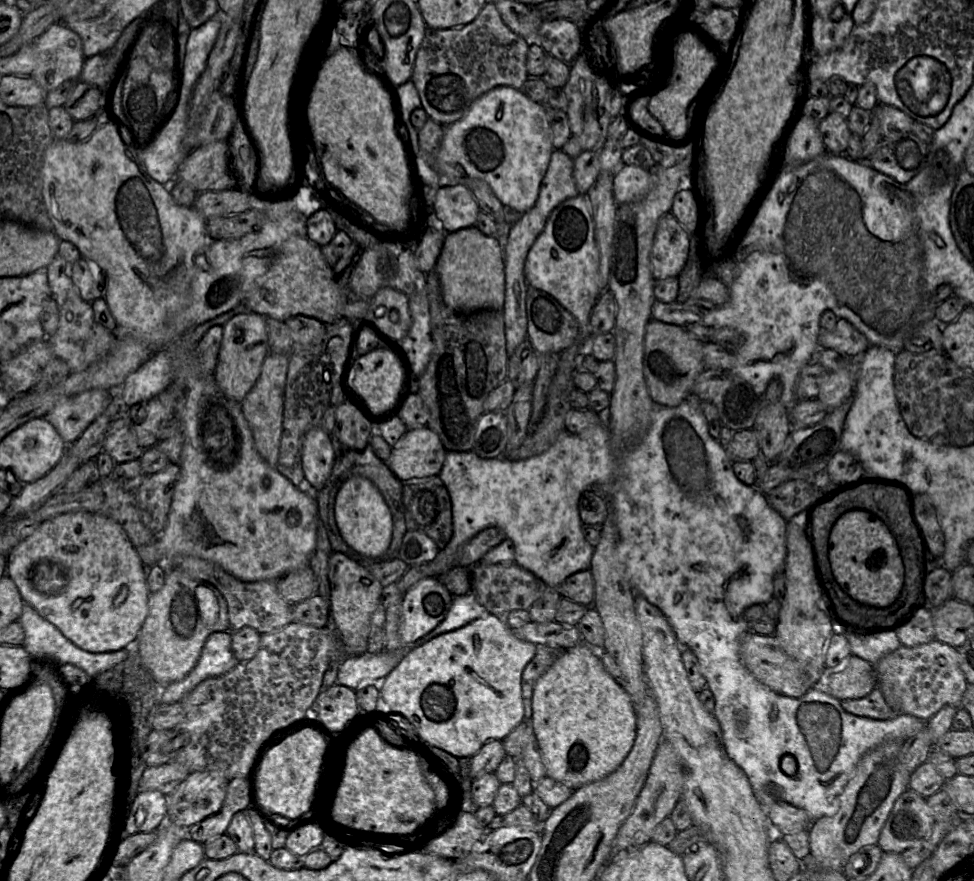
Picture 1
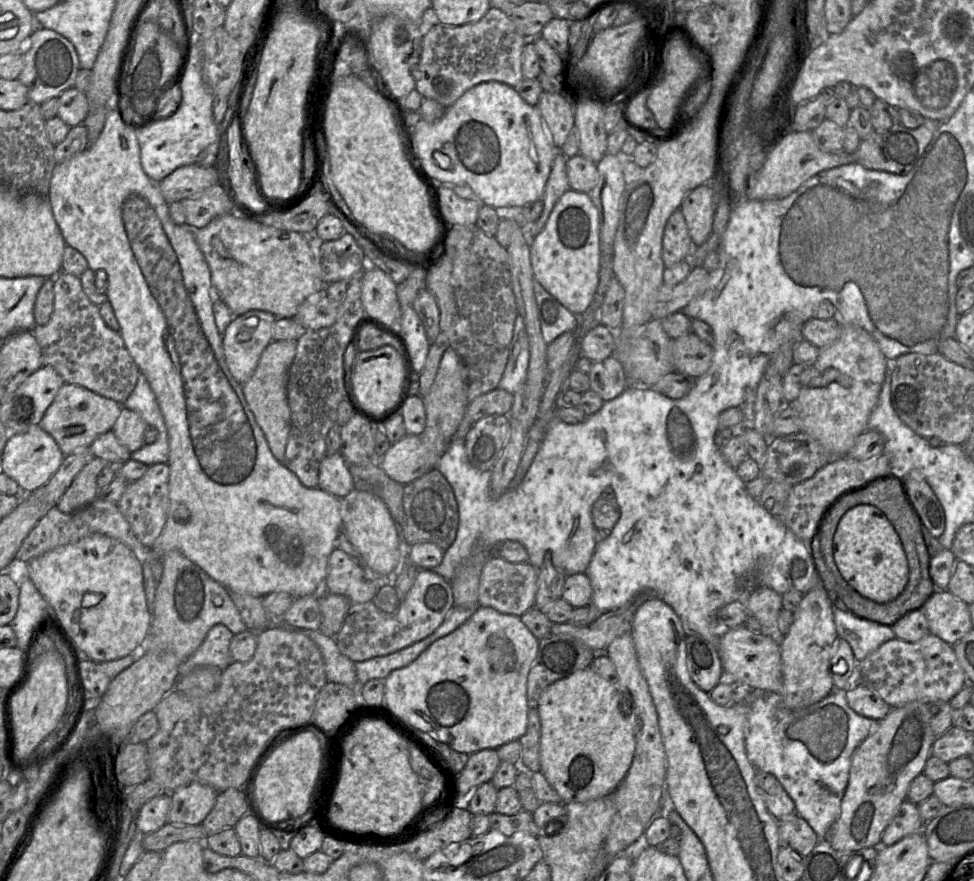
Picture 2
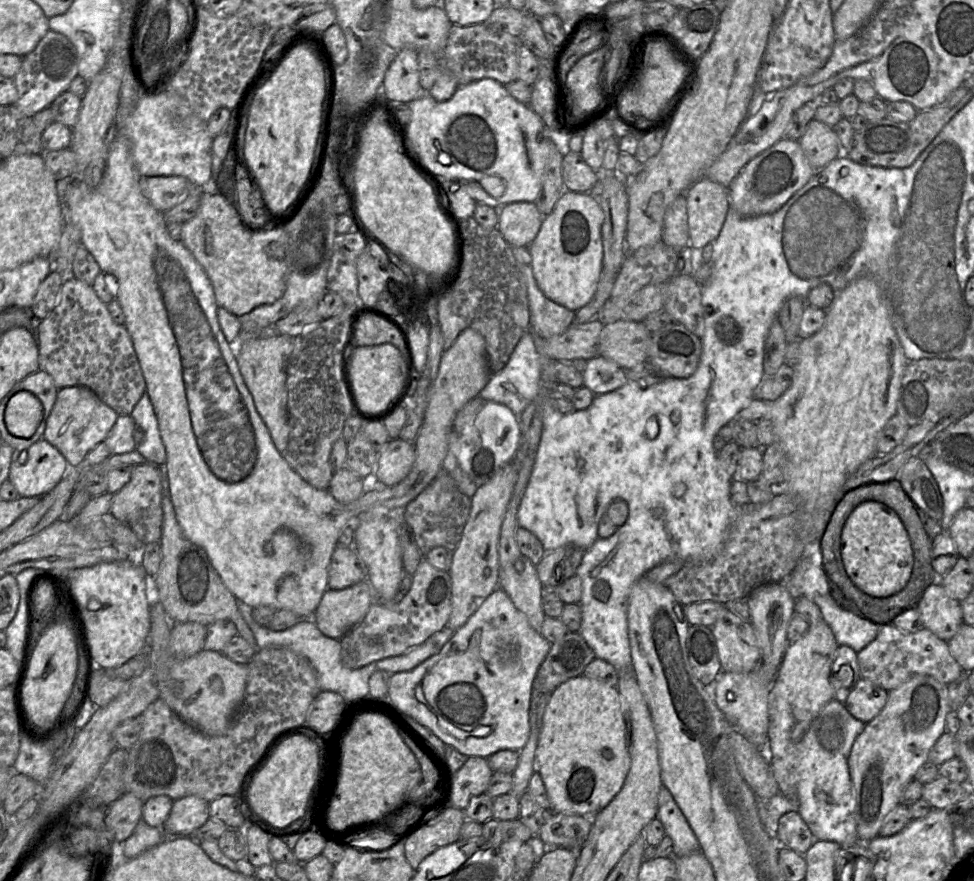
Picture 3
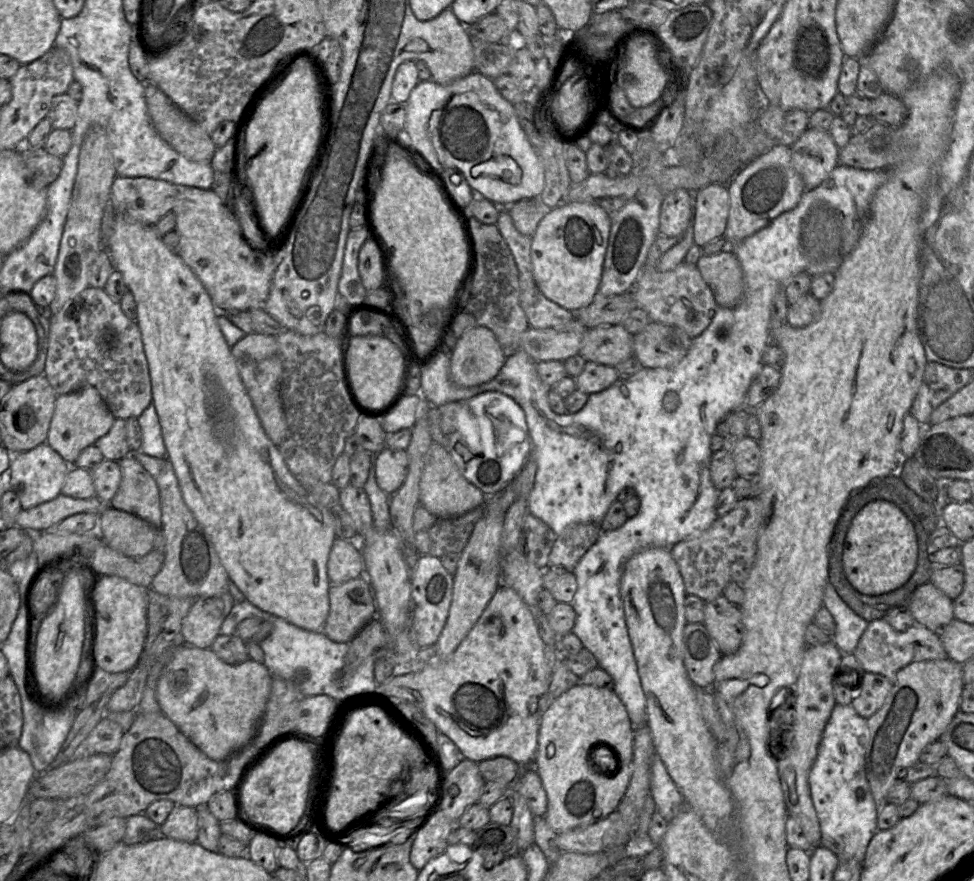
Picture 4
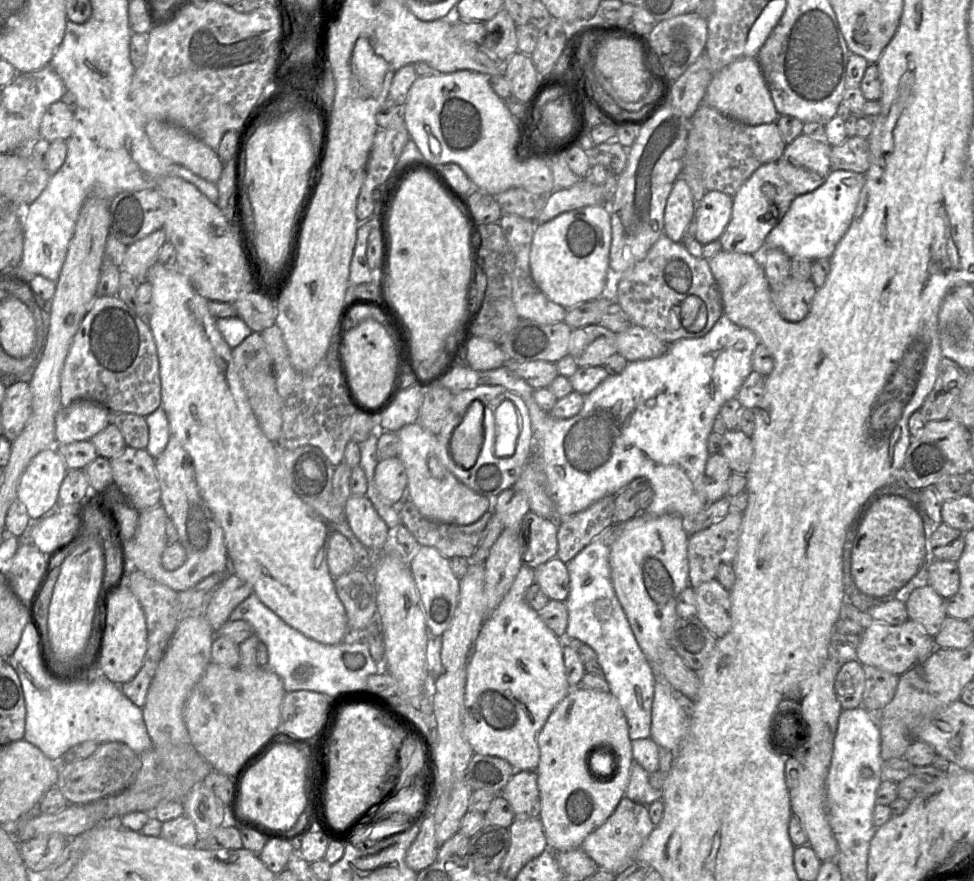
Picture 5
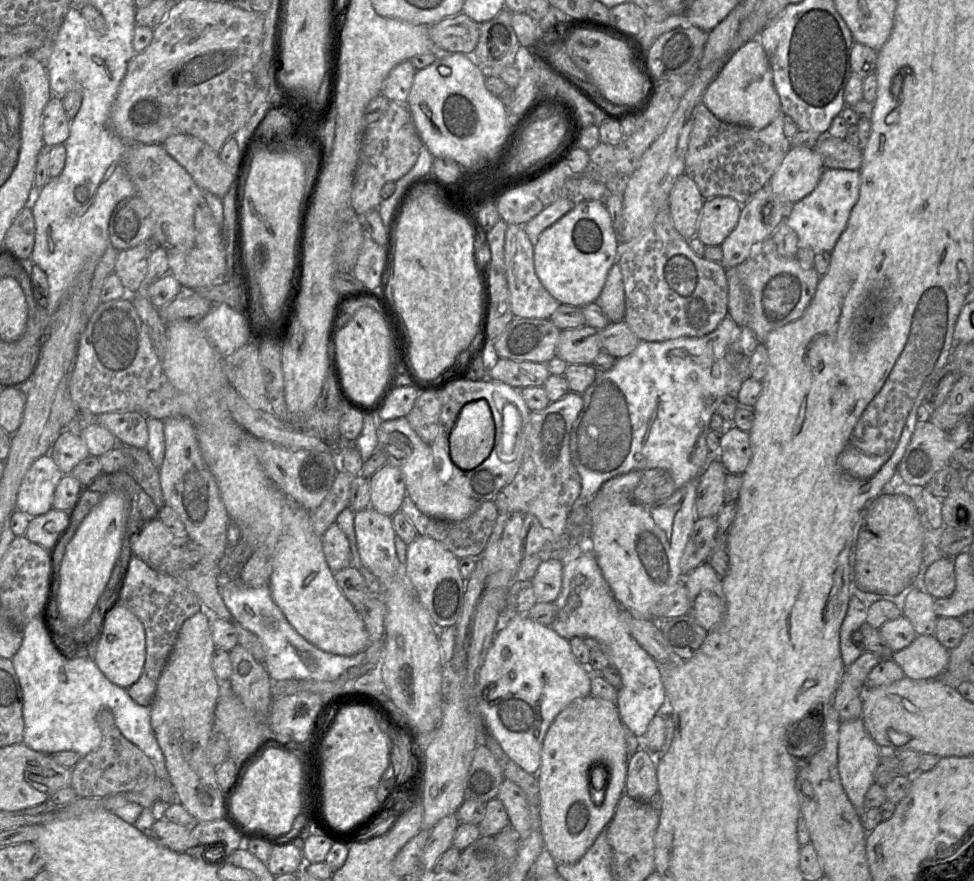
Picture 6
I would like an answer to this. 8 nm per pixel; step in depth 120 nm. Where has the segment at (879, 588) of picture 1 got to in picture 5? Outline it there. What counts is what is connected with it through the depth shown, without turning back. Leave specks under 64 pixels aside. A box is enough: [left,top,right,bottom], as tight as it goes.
[851,493,925,599]

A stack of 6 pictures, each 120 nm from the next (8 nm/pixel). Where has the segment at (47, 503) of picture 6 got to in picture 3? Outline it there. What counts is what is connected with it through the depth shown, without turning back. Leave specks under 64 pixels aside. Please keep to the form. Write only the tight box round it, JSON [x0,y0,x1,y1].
[8,438,67,497]

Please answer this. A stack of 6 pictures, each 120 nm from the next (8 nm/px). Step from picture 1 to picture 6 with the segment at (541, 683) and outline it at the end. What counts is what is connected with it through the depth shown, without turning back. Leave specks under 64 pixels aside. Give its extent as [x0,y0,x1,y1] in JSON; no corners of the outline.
[537,694,628,863]

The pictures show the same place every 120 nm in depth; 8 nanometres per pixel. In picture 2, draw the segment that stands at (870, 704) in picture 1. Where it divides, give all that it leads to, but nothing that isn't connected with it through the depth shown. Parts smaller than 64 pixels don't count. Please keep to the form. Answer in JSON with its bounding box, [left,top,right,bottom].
[844,682,892,721]

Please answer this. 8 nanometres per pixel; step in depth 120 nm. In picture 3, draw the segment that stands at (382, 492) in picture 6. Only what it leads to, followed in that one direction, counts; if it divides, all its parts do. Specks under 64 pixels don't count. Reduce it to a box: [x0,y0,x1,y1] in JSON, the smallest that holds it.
[373,439,416,486]

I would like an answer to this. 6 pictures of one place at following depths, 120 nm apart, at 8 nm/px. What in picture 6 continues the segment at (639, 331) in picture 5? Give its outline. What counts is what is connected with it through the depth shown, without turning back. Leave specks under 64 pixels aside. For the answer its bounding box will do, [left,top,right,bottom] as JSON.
[599,322,640,358]

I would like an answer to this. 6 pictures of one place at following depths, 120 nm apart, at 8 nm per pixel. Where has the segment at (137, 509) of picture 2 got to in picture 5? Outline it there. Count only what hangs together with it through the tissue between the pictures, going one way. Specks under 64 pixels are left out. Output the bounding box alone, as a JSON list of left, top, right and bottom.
[110,446,161,510]

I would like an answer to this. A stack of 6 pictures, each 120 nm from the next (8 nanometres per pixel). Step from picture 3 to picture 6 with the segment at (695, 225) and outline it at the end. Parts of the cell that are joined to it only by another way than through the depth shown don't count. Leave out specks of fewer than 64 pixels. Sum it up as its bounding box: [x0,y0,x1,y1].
[695,196,741,246]

